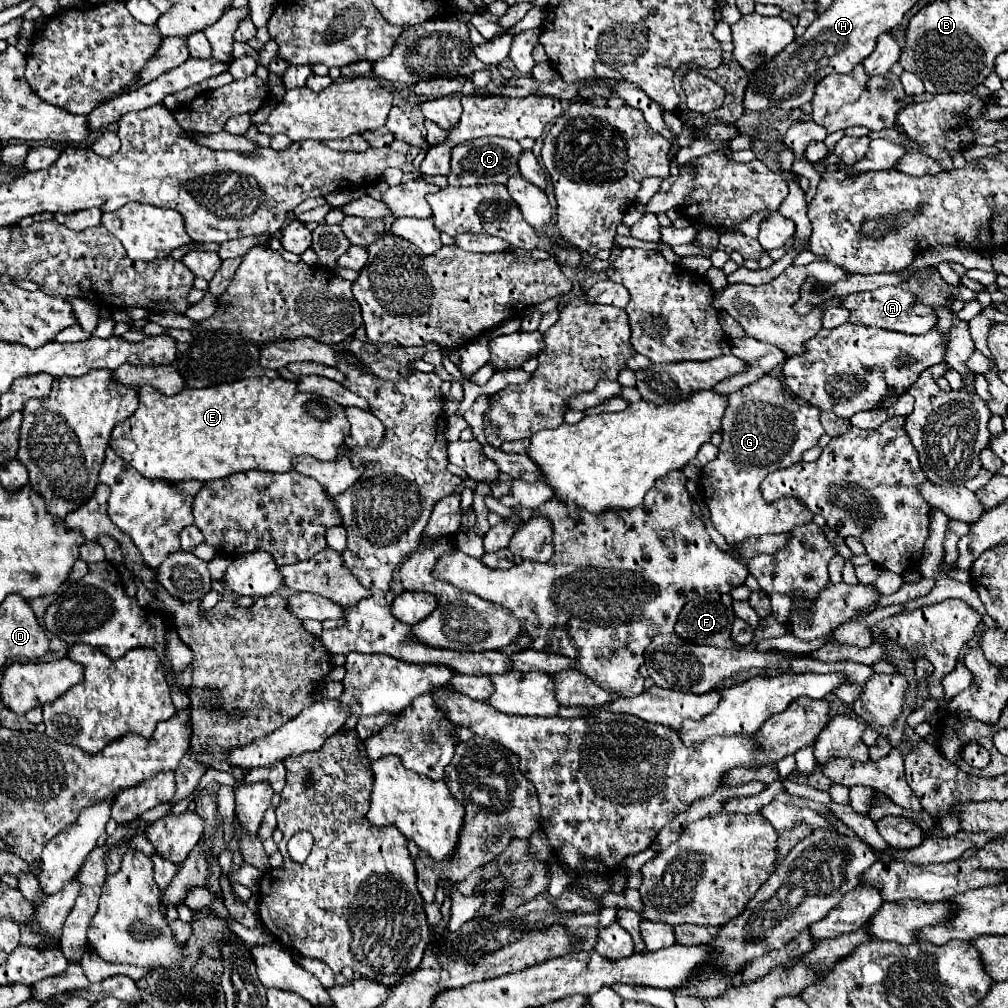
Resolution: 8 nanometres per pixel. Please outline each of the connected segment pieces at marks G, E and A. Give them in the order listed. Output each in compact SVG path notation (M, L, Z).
M765 375L729 395L721 431L723 443L717 461L707 463L701 471L701 485L705 503L711 511L711 521L729 545L747 537L793 531L797 525L813 521L813 513L803 501L797 501L797 497L783 497L769 503L761 497L759 485L771 471L799 463L803 451L815 447L823 433L819 409L795 403L795 397L785 389L779 377Z
M253 377L205 389L183 389L181 393L169 397L157 393L151 385L145 385L139 387L137 411L113 429L109 445L121 459L131 463L147 479L165 479L173 483L189 479L213 481L251 469L287 473L293 469L293 457L299 455L335 461L339 445L343 445L345 437L349 437L349 421L343 405L315 395L315 407L305 407L311 399L311 393L299 391L295 381L283 377Z
M881 287L877 291L867 291L867 293L855 293L847 297L839 297L841 307L849 309L851 323L861 323L861 325L875 325L881 329L889 331L899 331L899 333L909 333L909 335L919 335L927 333L931 327L937 325L937 313L933 307L917 301L913 293L909 293L903 287Z

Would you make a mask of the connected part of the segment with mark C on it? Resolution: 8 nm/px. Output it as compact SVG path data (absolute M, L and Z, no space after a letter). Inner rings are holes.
M481 137L473 141L465 141L457 147L453 147L451 155L451 173L449 173L449 185L491 185L491 183L503 183L509 181L509 177L517 175L517 157L521 157L523 147L505 137Z

